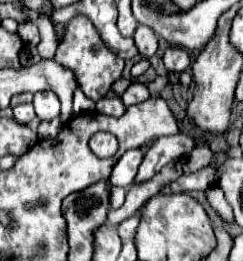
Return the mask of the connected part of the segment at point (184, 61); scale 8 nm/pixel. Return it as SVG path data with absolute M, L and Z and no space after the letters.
M171 46L165 50L163 62L169 72L183 72L189 66L189 54L187 54L187 50L179 50L179 48Z

